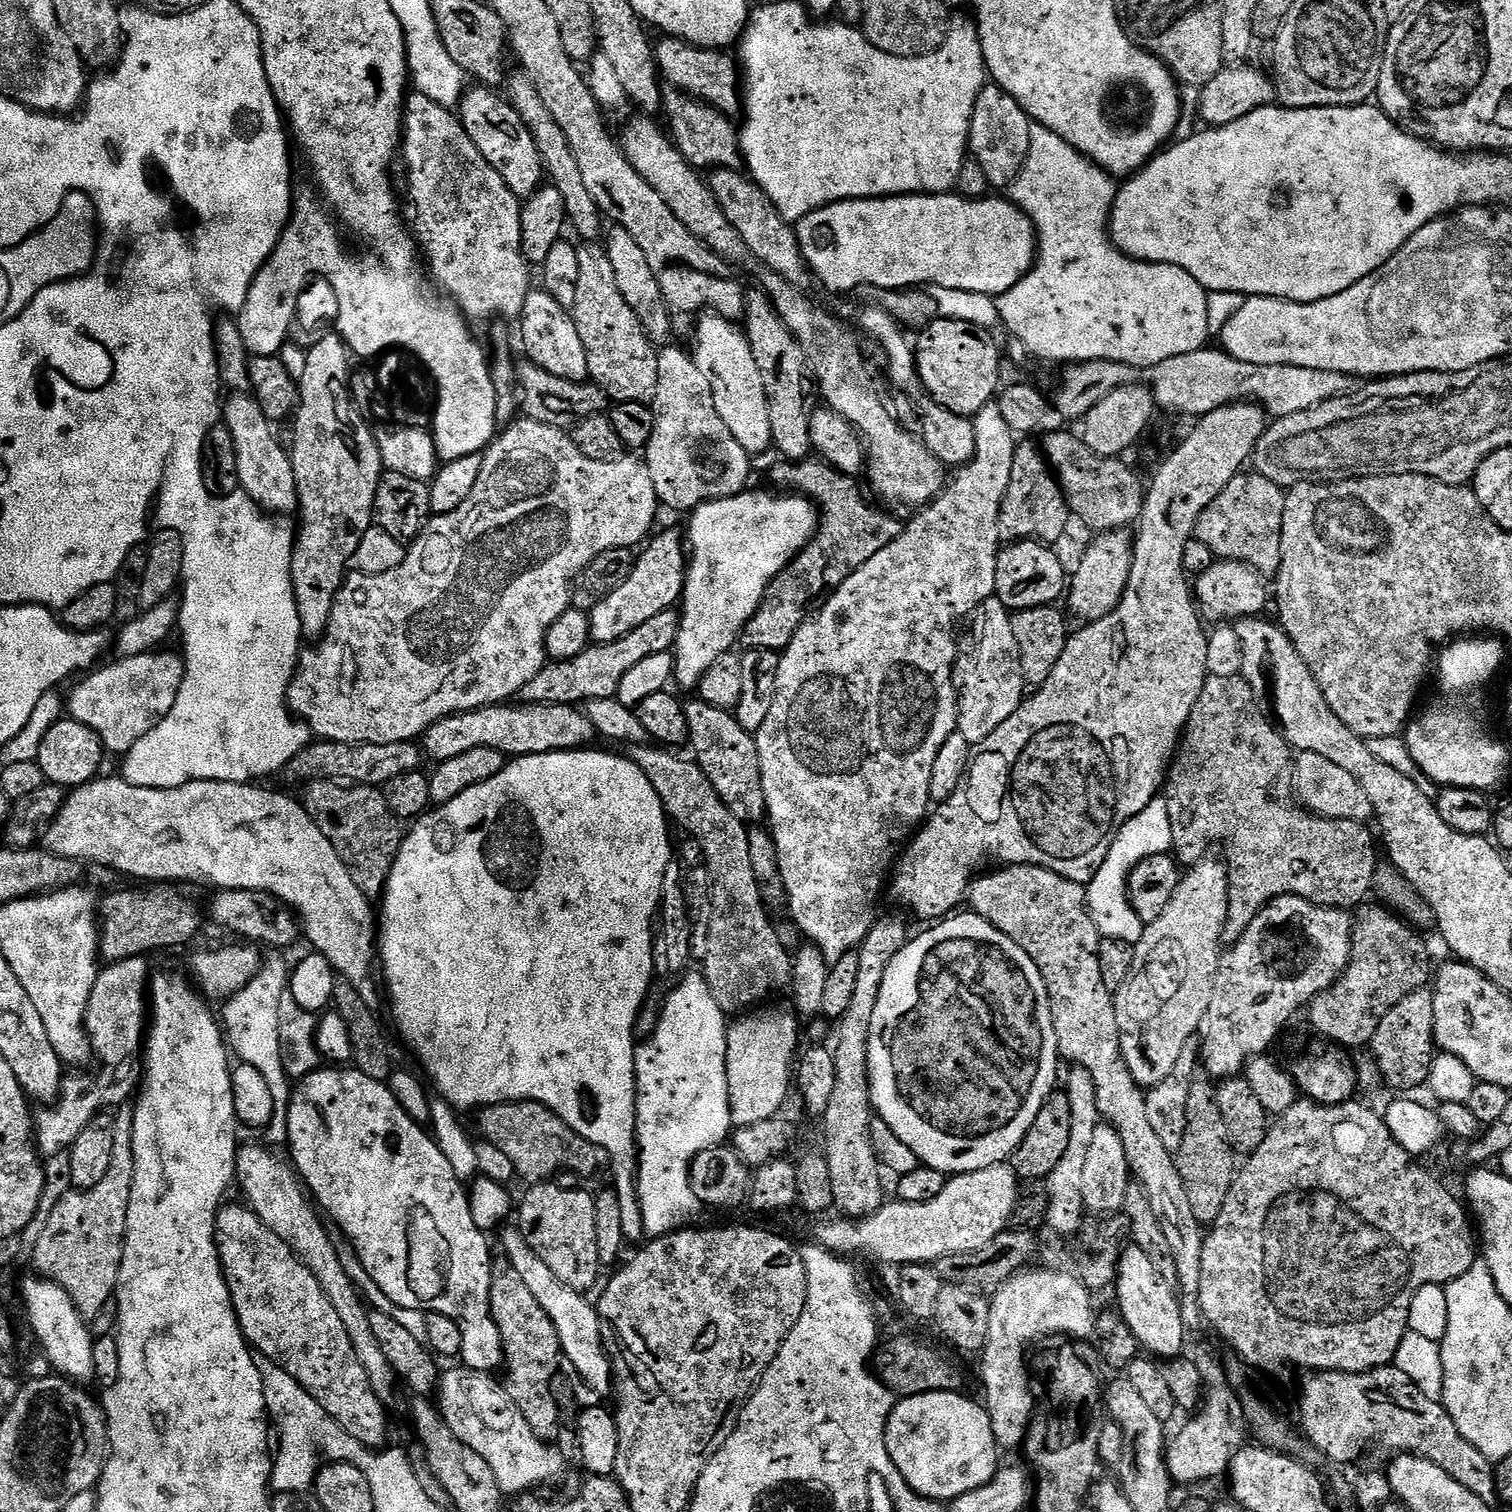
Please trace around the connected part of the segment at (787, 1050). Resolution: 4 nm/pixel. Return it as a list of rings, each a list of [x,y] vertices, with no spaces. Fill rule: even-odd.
[[[760,1006],[729,1023],[726,1038],[726,1082],[730,1114],[736,1128],[771,1120],[788,1100],[794,1080],[794,1061],[800,1044],[800,1024],[795,1011]]]

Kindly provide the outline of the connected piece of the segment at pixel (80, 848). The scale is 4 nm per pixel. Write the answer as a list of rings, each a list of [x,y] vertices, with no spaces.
[[[97,778],[88,784],[83,784],[81,788],[71,789],[67,793],[64,805],[60,807],[60,813],[52,819],[42,837],[42,844],[47,851],[54,853],[58,858],[70,858],[79,860],[85,866],[95,866],[98,868],[110,868],[113,873],[124,876],[133,876],[136,882],[180,882],[176,880],[185,880],[188,884],[213,884],[213,889],[223,890],[258,890],[265,892],[279,900],[281,905],[294,910],[298,917],[299,927],[302,929],[303,939],[309,940],[313,944],[315,951],[326,962],[330,962],[333,973],[339,979],[350,982],[354,990],[358,990],[362,1002],[370,1006],[373,1010],[379,1009],[382,1004],[382,984],[378,979],[378,916],[374,911],[372,913],[373,901],[354,886],[354,878],[350,878],[350,870],[338,858],[338,850],[330,846],[330,838],[318,830],[314,818],[304,809],[303,803],[292,796],[287,796],[284,792],[275,792],[272,788],[260,788],[259,783],[239,784],[238,782],[218,782],[217,780],[195,780],[189,784],[183,784],[177,788],[143,788],[134,786],[123,778],[117,780],[104,780]]]

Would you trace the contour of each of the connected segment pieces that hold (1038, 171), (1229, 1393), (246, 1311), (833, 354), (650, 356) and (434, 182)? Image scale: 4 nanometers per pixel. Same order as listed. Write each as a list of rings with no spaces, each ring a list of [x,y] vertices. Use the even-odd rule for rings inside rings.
[[[1034,124],[1030,126],[1030,150],[1026,162],[1022,166],[1020,176],[1012,183],[1010,199],[1017,204],[1036,228],[1038,247],[1036,249],[1036,263],[1030,271],[1018,281],[1013,288],[1006,290],[996,300],[1000,324],[1008,327],[1008,332],[1019,343],[1023,344],[1029,353],[1041,356],[1044,360],[1057,360],[1060,366],[1081,364],[1091,360],[1105,360],[1106,362],[1122,362],[1131,368],[1147,370],[1166,362],[1166,358],[1178,358],[1178,354],[1194,354],[1194,350],[1205,347],[1209,343],[1210,331],[1207,322],[1207,298],[1209,293],[1196,281],[1190,278],[1186,270],[1169,264],[1147,264],[1144,260],[1135,260],[1120,251],[1112,241],[1110,235],[1110,217],[1112,205],[1116,203],[1118,184],[1103,168],[1097,166],[1092,160],[1086,159],[1078,150],[1054,134],[1054,130],[1046,130],[1046,126]]]
[[[1204,1352],[1191,1357],[1198,1374],[1204,1379],[1204,1398],[1198,1411],[1180,1428],[1180,1433],[1169,1439],[1168,1475],[1177,1485],[1200,1484],[1203,1480],[1212,1480],[1215,1476],[1224,1476],[1232,1465],[1234,1454],[1245,1447],[1250,1440],[1248,1419],[1244,1416],[1244,1402],[1228,1380],[1225,1365],[1210,1353]]]
[[[230,1204],[221,1207],[219,1214],[216,1215],[216,1249],[220,1255],[220,1265],[224,1268],[224,1277],[228,1283],[232,1305],[236,1311],[244,1339],[259,1355],[270,1358],[282,1370],[286,1370],[286,1374],[290,1374],[290,1378],[297,1380],[322,1405],[326,1414],[330,1414],[330,1418],[334,1418],[334,1422],[338,1422],[338,1426],[342,1426],[342,1430],[346,1430],[346,1434],[350,1434],[350,1438],[358,1438],[358,1442],[362,1442],[368,1448],[379,1450],[385,1447],[389,1443],[388,1416],[384,1413],[387,1412],[386,1405],[378,1399],[374,1390],[370,1390],[370,1378],[366,1378],[366,1370],[362,1370],[362,1366],[358,1363],[358,1357],[354,1354],[354,1346],[350,1346],[350,1337],[347,1336],[346,1329],[342,1326],[342,1318],[338,1318],[334,1306],[330,1306],[330,1298],[326,1298],[322,1286],[318,1286],[318,1278],[314,1278],[314,1274],[310,1274],[310,1270],[297,1258],[294,1250],[290,1250],[290,1246],[286,1246],[286,1242],[282,1242],[282,1238],[278,1238],[278,1234],[274,1234],[274,1230],[270,1230],[270,1226],[263,1224],[251,1208],[247,1206],[239,1208],[236,1204]]]
[[[764,270],[761,273],[759,287],[772,300],[782,322],[786,322],[794,338],[808,353],[823,403],[842,414],[842,418],[846,418],[846,422],[854,425],[859,432],[866,449],[866,477],[873,490],[885,500],[885,505],[901,504],[904,508],[919,510],[931,504],[944,491],[945,465],[915,432],[900,423],[893,409],[891,412],[884,405],[883,398],[876,393],[864,369],[864,356],[856,345],[855,334],[843,328],[834,317],[816,312],[815,306],[800,293],[803,291],[797,285],[786,282],[773,272]]]
[[[596,242],[581,243],[579,250],[578,295],[574,297],[570,311],[578,326],[582,346],[586,346],[591,383],[597,384],[612,402],[651,401],[658,386],[657,349],[644,333],[634,310],[626,306],[607,251]]]
[[[413,91],[404,101],[402,160],[403,156],[404,184],[408,187],[404,196],[408,199],[408,205],[403,205],[402,215],[416,237],[431,279],[451,297],[465,317],[515,321],[533,287],[528,277],[530,265],[522,250],[521,197],[513,194],[510,186],[502,182],[498,170],[494,170],[494,166],[490,166],[490,162],[478,154],[478,146],[470,142],[470,134],[466,134],[460,124],[459,115],[451,108],[438,106],[438,102],[417,91]]]

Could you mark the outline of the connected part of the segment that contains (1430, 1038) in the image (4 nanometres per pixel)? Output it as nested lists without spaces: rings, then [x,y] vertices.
[[[1427,987],[1406,994],[1406,998],[1402,998],[1402,1002],[1398,1002],[1382,1022],[1378,1022],[1378,1030],[1374,1030],[1370,1045],[1371,1059],[1377,1073],[1390,1087],[1416,1088],[1427,1081],[1436,1043],[1433,1026],[1434,998]]]

